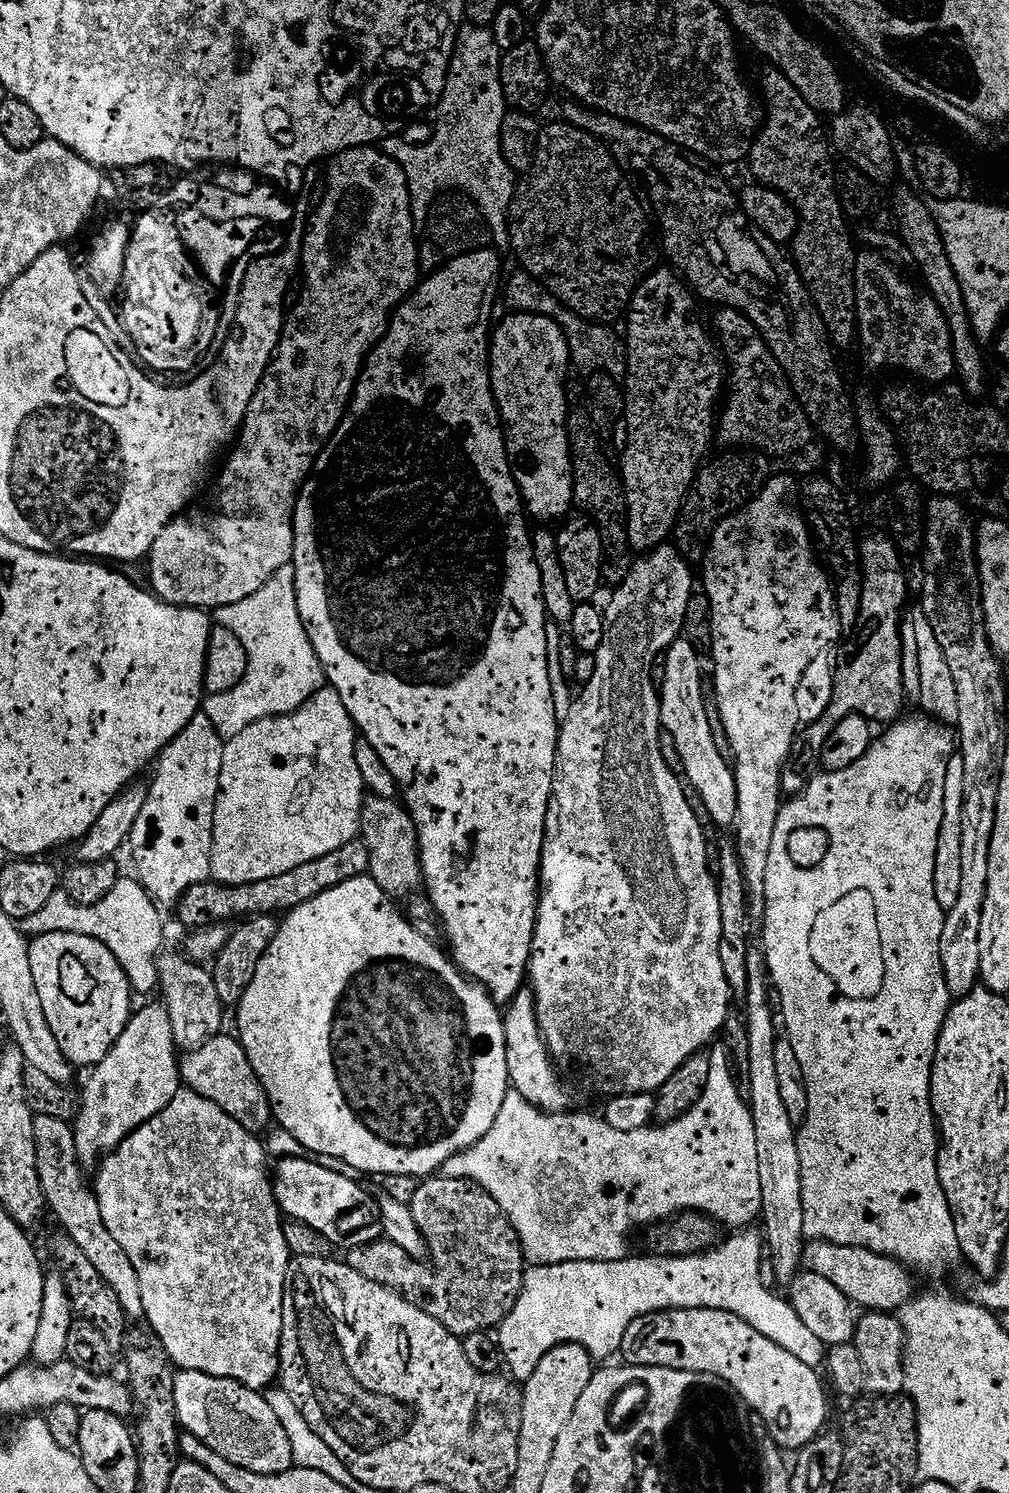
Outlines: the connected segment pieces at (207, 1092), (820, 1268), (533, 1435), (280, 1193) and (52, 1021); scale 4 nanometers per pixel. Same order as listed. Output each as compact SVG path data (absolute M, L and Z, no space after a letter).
M221 1034L195 1051L185 1053L179 1065L181 1081L189 1091L213 1101L248 1131L262 1131L267 1120L273 1117L264 1087L237 1037Z
M813 1240L805 1243L802 1264L807 1271L834 1282L834 1286L838 1286L838 1290L842 1290L842 1294L846 1294L846 1298L851 1300L853 1305L860 1307L861 1304L864 1307L862 1309L871 1310L873 1313L895 1313L914 1296L913 1273L896 1260L880 1256L869 1248L838 1246L827 1244L824 1240Z
M565 1344L552 1349L541 1360L533 1376L525 1381L521 1395L523 1420L520 1427L518 1456L522 1464L549 1464L557 1439L571 1422L574 1407L592 1381L592 1366L594 1360L585 1349L574 1344Z
M312 1158L284 1160L274 1168L276 1200L285 1217L293 1216L300 1224L313 1228L320 1236L333 1240L342 1250L364 1247L385 1235L377 1197L360 1184L332 1168L323 1168Z
M77 932L35 937L28 945L28 953L46 1022L62 1054L73 1066L100 1064L118 1042L134 1011L130 976L106 945Z

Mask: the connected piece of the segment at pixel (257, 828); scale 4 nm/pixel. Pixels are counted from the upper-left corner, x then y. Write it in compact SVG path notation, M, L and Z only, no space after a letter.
M342 698L336 700L311 700L306 702L297 712L288 716L266 718L262 722L254 722L254 726L246 726L242 734L231 737L224 745L222 758L222 774L220 775L220 793L216 799L214 812L214 834L212 835L212 870L211 879L218 884L253 884L268 878L278 878L278 874L286 874L298 866L306 866L306 862L314 862L314 858L326 858L326 854L334 854L334 850L342 850L342 846L351 844L362 832L361 816L364 810L365 796L360 792L360 773L357 772L352 756L352 730L348 718L341 707Z

